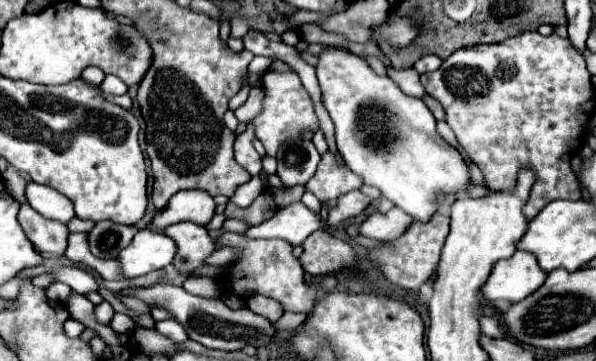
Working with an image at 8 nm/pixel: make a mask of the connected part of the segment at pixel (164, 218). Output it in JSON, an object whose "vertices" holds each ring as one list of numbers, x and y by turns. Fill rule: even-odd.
{"vertices":[[178,192,172,196,172,200,168,202,168,206,160,212,156,212,152,226,162,230,170,224,176,222,194,222,200,226,206,226,208,220,212,220,216,210,216,202,212,196,208,196,208,192]]}

